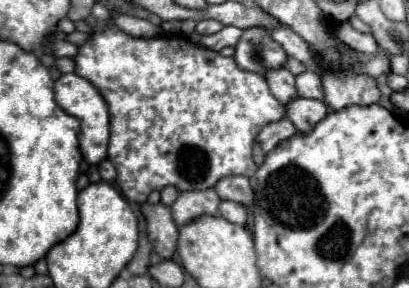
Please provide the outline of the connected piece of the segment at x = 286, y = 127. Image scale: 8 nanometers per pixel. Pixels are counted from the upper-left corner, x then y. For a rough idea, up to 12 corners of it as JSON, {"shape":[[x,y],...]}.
{"shape":[[286,117],[264,125],[254,141],[254,163],[262,165],[268,151],[296,135]]}

